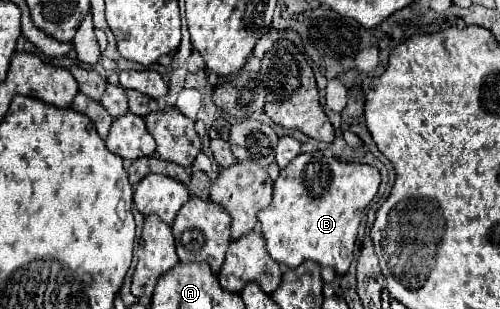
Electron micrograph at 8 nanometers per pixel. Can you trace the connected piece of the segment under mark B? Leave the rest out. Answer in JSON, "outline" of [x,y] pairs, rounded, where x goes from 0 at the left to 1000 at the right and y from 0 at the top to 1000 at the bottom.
{"outline":[[[638,489],[594,502],[562,547],[546,599],[546,657],[514,696],[538,825],[574,864],[598,864],[622,838],[686,890],[706,845],[722,689],[750,638],[758,592],[762,566],[746,534],[682,528]]]}

